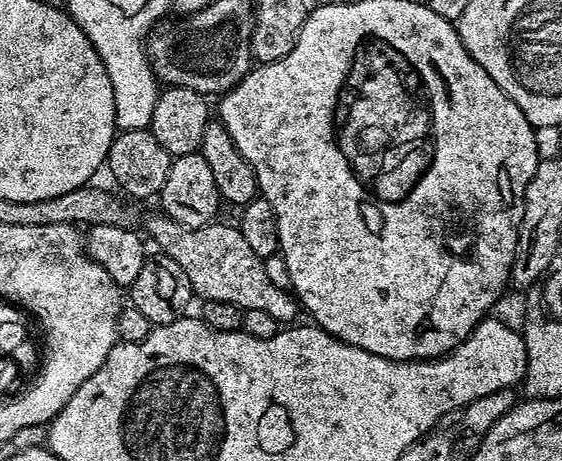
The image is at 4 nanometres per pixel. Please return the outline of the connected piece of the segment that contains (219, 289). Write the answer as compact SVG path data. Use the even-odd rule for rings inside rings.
M162 214L151 216L147 220L146 235L159 243L159 252L173 258L185 274L189 274L191 291L200 301L216 300L217 302L233 302L244 310L252 308L277 318L280 325L292 323L295 315L300 315L301 305L288 289L278 289L269 282L265 274L263 260L253 254L253 249L241 238L238 227L234 223L219 224L212 222L200 228L181 226L173 218Z

